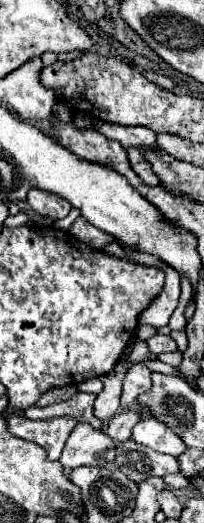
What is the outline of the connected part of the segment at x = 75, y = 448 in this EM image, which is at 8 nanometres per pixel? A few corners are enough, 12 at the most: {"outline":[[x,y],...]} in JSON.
{"outline":[[79,423],[61,459],[67,469],[119,469],[135,483],[181,473],[173,455],[113,441]]}

